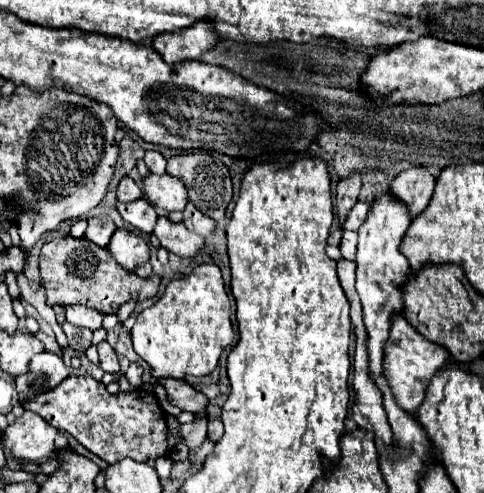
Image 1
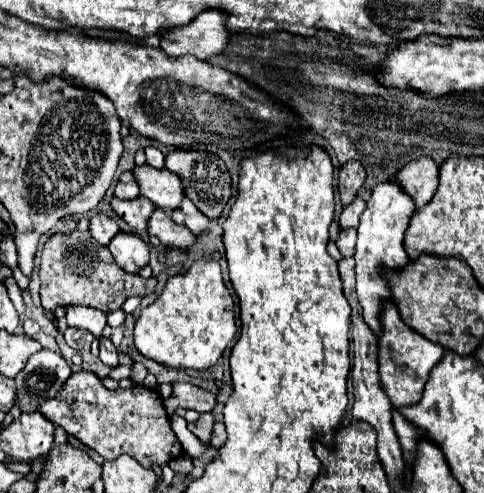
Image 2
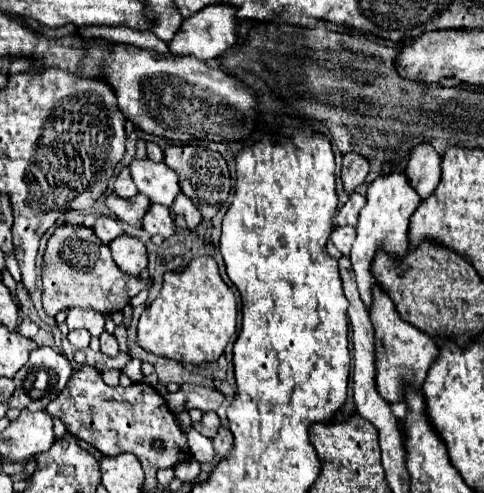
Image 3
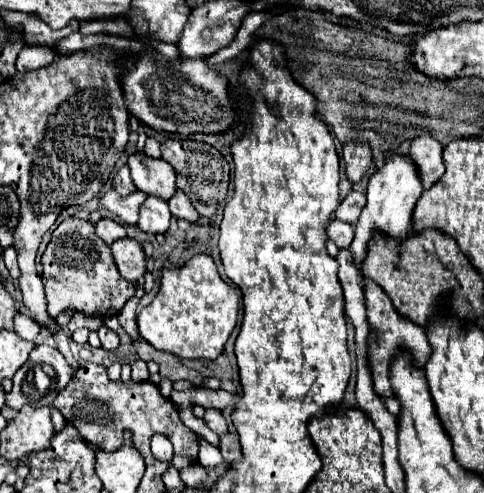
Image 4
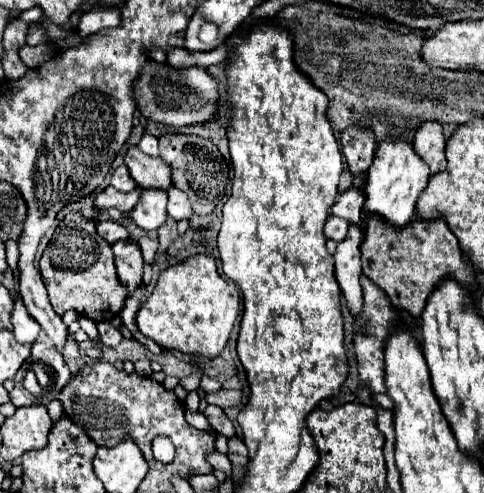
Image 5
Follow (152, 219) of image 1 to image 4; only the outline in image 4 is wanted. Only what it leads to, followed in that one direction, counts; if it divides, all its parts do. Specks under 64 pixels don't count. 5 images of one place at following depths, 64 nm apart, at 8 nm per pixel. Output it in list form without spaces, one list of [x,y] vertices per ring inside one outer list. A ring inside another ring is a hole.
[[[108,190],[100,202],[106,210],[116,214],[124,224],[138,224],[138,212],[146,198],[148,196],[144,196],[144,192],[140,190],[134,192],[132,196],[118,196],[116,190]]]

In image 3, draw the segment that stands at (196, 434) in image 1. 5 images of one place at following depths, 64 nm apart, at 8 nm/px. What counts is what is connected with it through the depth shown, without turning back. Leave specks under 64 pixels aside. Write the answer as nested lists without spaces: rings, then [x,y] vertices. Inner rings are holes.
[[[206,412],[196,430],[206,438],[214,438],[218,432],[218,426],[220,426],[220,418],[216,416],[216,412]]]

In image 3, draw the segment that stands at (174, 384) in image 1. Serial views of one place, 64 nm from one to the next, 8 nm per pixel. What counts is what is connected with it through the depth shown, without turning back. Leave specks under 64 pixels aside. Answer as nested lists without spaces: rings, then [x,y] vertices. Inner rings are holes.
[[[182,384],[180,390],[186,394],[186,410],[198,408],[202,412],[216,412],[224,400],[224,396],[214,388]]]

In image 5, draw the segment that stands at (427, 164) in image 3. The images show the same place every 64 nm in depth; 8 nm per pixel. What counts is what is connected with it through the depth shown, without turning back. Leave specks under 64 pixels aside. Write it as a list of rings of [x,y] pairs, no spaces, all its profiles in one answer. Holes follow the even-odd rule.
[[[424,122],[422,128],[414,136],[412,148],[428,164],[430,176],[438,174],[438,172],[444,172],[444,168],[446,168],[446,156],[444,156],[446,140],[442,136],[442,126],[440,124]]]

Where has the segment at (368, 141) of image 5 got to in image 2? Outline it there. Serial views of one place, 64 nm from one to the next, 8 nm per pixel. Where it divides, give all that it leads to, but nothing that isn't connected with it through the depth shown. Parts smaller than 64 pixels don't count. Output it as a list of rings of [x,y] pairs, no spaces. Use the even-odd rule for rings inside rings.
[[[348,162],[344,168],[340,168],[338,176],[338,192],[340,192],[340,202],[342,208],[346,208],[358,194],[366,180],[366,172],[360,162]]]

